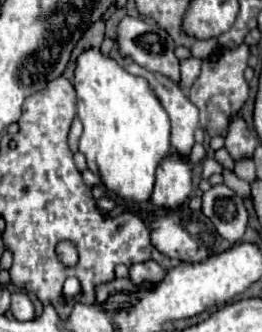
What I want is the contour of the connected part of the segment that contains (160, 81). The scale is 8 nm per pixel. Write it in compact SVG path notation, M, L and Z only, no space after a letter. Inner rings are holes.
M135 62L129 64L127 70L135 76L143 76L145 80L149 80L153 92L159 96L163 108L167 110L167 114L171 118L171 144L179 154L187 156L191 152L191 146L193 146L193 132L199 124L197 106L167 76L155 74L155 72L151 72L151 70L135 64Z

